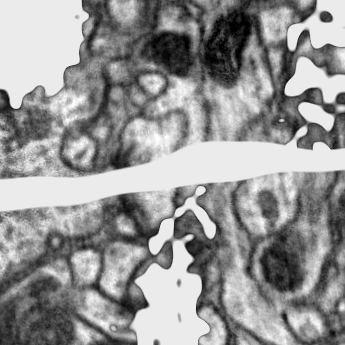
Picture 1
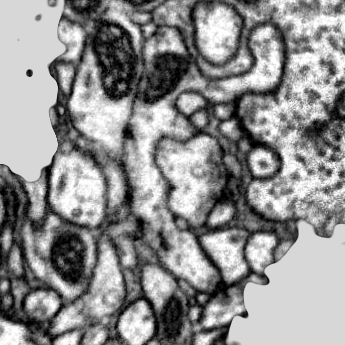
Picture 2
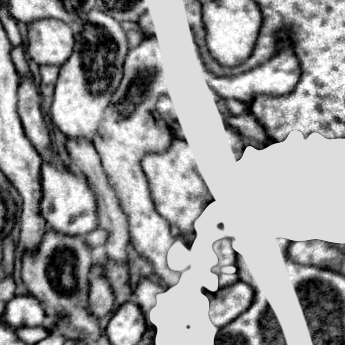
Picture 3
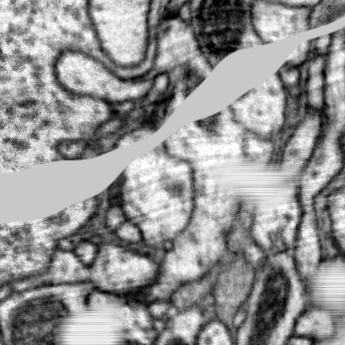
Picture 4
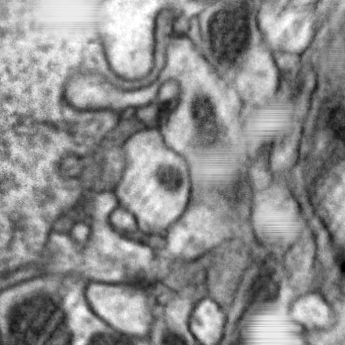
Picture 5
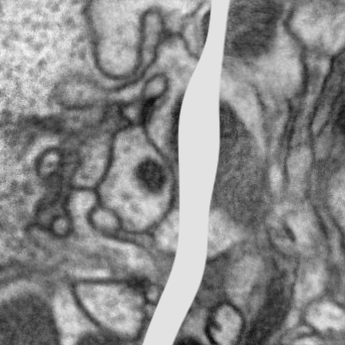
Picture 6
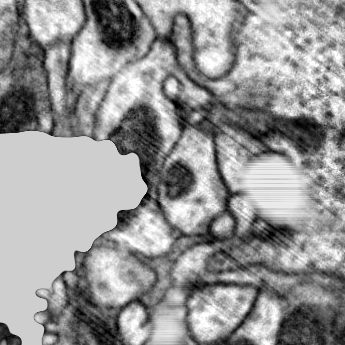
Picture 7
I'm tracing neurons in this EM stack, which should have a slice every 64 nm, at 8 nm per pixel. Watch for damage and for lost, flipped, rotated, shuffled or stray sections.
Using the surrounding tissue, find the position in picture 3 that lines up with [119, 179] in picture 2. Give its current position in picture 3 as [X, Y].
[110, 182]

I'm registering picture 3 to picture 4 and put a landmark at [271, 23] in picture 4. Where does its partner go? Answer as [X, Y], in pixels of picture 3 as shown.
[57, 38]

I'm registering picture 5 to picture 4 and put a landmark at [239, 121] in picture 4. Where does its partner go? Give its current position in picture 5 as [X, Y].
[233, 105]

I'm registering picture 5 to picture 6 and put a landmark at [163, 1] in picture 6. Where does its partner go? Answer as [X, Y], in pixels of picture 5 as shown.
[172, 3]

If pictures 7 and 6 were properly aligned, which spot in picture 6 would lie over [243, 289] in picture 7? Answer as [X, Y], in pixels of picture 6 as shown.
[88, 287]

